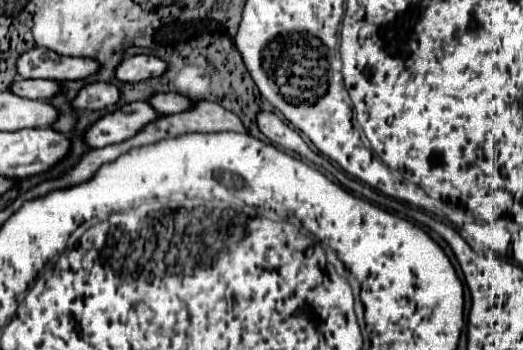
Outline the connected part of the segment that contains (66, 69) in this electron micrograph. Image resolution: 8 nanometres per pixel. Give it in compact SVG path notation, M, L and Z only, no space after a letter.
M36 47L18 59L18 75L22 79L56 79L56 81L78 81L92 77L100 71L96 59L64 57L50 49Z

